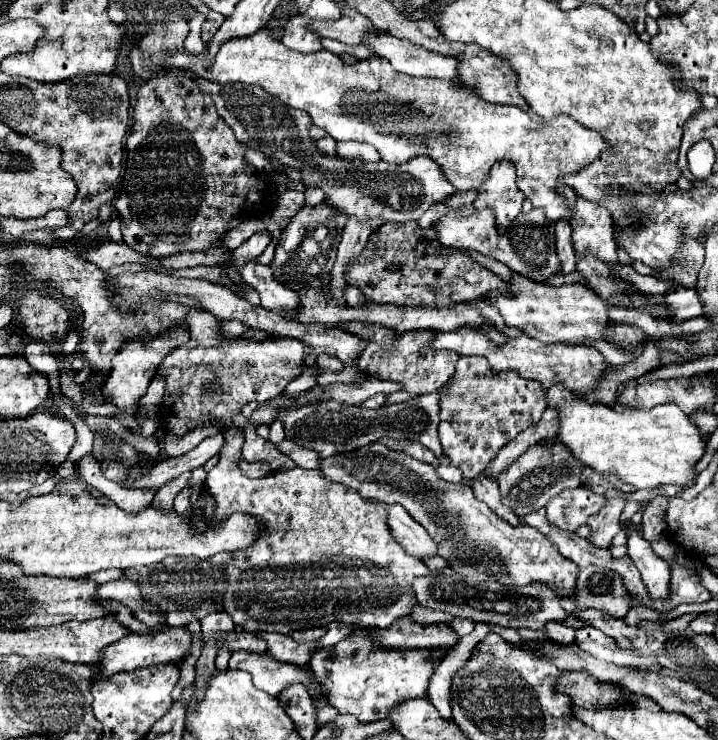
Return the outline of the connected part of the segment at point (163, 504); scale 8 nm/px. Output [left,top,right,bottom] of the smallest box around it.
[151,471,190,512]

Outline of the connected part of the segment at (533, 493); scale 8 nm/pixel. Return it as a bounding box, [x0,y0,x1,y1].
[497,436,583,518]

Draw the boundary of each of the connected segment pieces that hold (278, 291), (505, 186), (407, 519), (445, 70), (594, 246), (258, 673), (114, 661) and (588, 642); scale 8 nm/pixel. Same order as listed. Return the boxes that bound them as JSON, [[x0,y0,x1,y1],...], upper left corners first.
[[239,260,297,318],[477,162,525,230],[387,504,437,558],[365,34,459,78],[569,198,617,264],[229,652,325,698],[97,628,193,680],[575,626,655,666]]

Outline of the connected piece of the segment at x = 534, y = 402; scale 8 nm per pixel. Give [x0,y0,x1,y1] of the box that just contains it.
[439,356,547,480]

